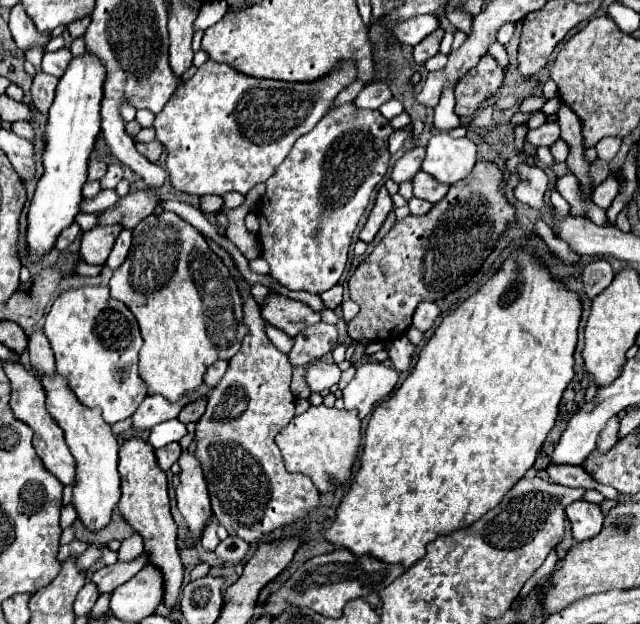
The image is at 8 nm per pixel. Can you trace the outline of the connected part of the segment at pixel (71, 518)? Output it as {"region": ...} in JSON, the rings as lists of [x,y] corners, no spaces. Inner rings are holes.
{"region":[[[72,504],[62,506],[60,514],[60,526],[64,530],[72,525],[77,518],[77,513]]]}

